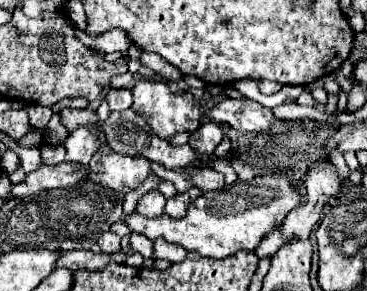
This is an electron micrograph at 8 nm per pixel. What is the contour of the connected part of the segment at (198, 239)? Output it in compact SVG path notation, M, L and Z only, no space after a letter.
M257 176L247 182L233 182L217 192L201 194L187 210L183 218L171 218L169 214L161 214L157 218L141 216L133 212L127 216L127 226L131 232L145 234L151 240L165 238L165 242L179 244L187 250L199 252L201 256L225 258L235 254L237 250L255 250L261 238L273 228L273 224L281 222L289 210L299 204L299 194L291 186L289 178L283 176Z

